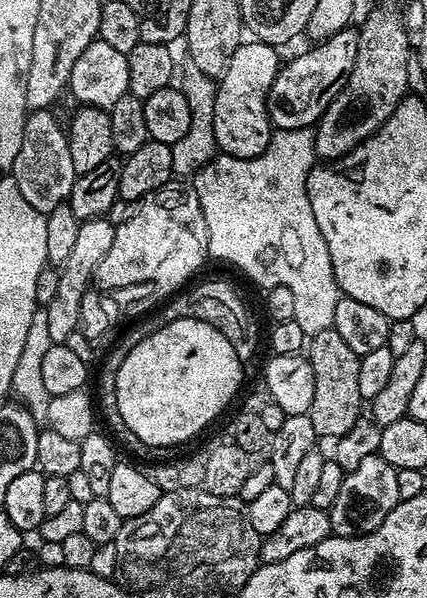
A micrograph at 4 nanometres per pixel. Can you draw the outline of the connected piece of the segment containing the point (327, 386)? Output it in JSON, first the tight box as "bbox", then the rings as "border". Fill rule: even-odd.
{"bbox":[307,329,363,439],"border":[[[324,329],[312,334],[307,341],[307,356],[311,371],[315,371],[315,399],[311,399],[308,414],[318,438],[336,439],[347,435],[355,423],[362,420],[363,402],[359,395],[360,357],[334,329]]]}

